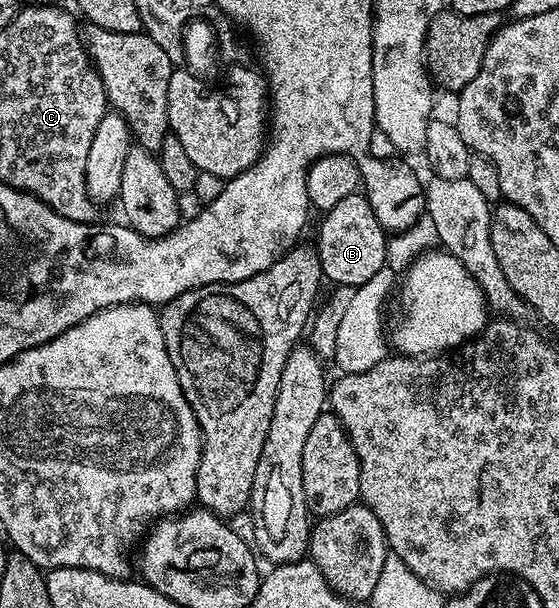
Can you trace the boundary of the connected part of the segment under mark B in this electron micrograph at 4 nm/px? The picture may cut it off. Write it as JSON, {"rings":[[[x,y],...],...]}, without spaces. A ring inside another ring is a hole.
{"rings":[[[358,191],[347,195],[335,207],[324,214],[321,230],[317,233],[315,248],[321,260],[321,272],[326,282],[333,281],[334,286],[352,285],[354,287],[367,283],[371,275],[386,268],[385,247],[387,232],[375,217],[366,194]]]}

